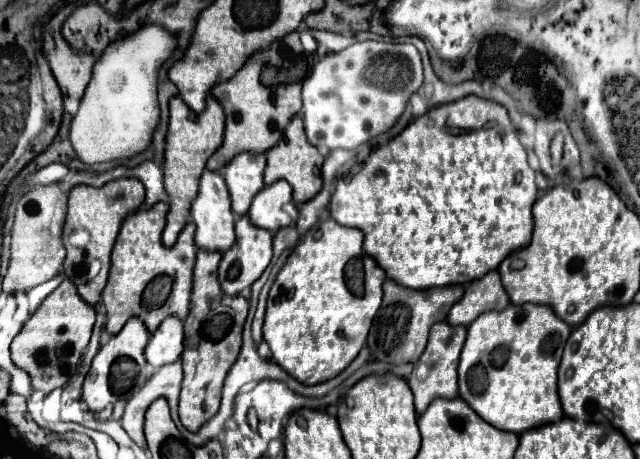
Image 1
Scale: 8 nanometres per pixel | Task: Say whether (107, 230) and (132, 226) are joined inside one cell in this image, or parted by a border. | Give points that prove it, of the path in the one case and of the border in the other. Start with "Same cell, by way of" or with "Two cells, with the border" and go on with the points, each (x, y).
Two cells, with the border (100, 302), (102, 292), (108, 281), (111, 268), (111, 253), (118, 237), (120, 226), (130, 212), (135, 212), (144, 205)

